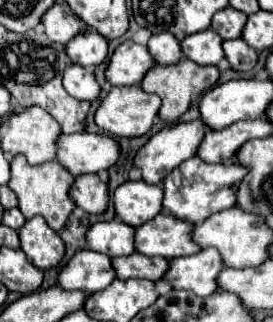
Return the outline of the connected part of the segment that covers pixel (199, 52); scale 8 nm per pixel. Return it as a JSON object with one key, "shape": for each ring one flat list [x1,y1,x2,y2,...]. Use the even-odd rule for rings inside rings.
{"shape":[[205,29,205,31,193,33,191,37,185,37,181,41,181,49,187,59,199,65,217,65,223,59,221,43,223,39,215,31]]}

